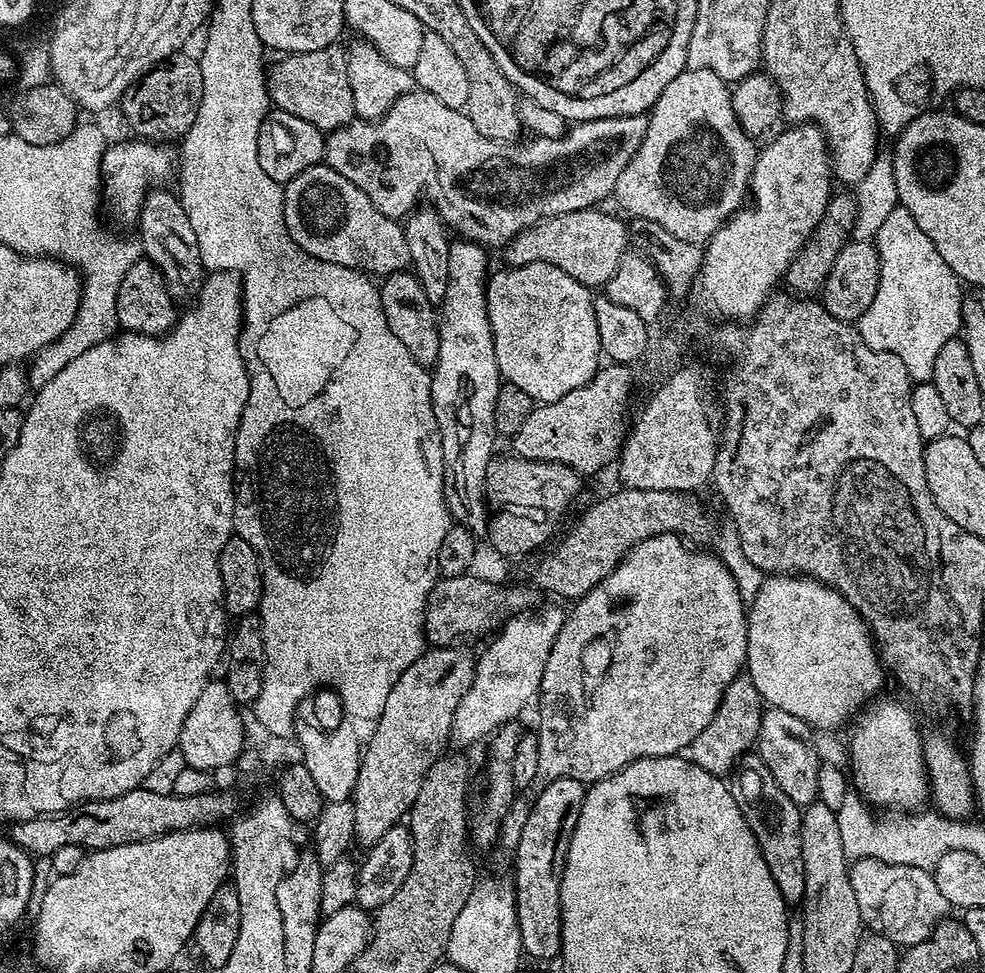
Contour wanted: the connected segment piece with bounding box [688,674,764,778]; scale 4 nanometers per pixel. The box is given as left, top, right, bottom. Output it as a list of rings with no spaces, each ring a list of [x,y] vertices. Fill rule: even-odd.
[[[746,674],[736,676],[723,692],[722,702],[719,703],[719,708],[710,724],[691,743],[688,749],[689,759],[707,773],[721,778],[727,777],[735,769],[741,757],[747,755],[755,745],[761,728],[763,709],[763,700],[753,680]]]

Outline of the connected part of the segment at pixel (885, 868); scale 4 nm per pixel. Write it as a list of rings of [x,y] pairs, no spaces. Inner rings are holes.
[[[853,859],[848,869],[848,878],[850,886],[854,888],[854,899],[858,902],[863,927],[869,932],[877,932],[890,938],[890,942],[901,949],[928,940],[937,924],[949,915],[950,906],[946,902],[946,898],[942,898],[942,890],[938,890],[938,882],[934,882],[929,869],[888,865],[886,862],[871,859]]]

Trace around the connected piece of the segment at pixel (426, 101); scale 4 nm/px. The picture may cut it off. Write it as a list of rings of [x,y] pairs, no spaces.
[[[413,90],[402,98],[398,98],[398,102],[394,102],[392,109],[385,116],[381,116],[380,119],[362,120],[356,118],[353,119],[352,123],[347,124],[346,127],[327,133],[324,142],[324,160],[334,170],[338,170],[338,174],[342,174],[342,178],[350,178],[350,182],[354,182],[354,186],[358,186],[358,190],[362,190],[362,194],[366,194],[366,198],[370,198],[370,202],[374,202],[374,206],[378,206],[378,210],[382,210],[382,214],[386,214],[391,220],[403,221],[421,203],[420,195],[424,195],[428,199],[425,201],[440,213],[445,224],[457,237],[473,240],[476,244],[480,244],[489,250],[495,250],[495,248],[500,250],[503,249],[504,245],[510,243],[515,236],[522,234],[522,230],[526,230],[538,222],[549,220],[558,214],[570,214],[574,210],[603,205],[603,200],[607,196],[609,199],[616,191],[618,174],[622,174],[622,170],[626,170],[630,158],[634,158],[634,154],[638,154],[638,146],[642,146],[642,138],[646,138],[647,129],[647,115],[615,116],[614,118],[581,120],[573,123],[559,138],[542,138],[538,136],[528,138],[525,144],[491,140],[486,138],[486,134],[478,134],[478,126],[474,126],[474,122],[470,122],[467,111],[446,106],[446,102],[438,102],[438,98],[434,98],[434,94],[429,92]]]

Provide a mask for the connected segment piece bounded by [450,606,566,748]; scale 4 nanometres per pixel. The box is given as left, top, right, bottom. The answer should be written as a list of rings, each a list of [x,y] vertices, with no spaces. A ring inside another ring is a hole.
[[[546,606],[540,610],[535,609],[533,612],[523,612],[509,617],[499,629],[500,634],[479,653],[476,662],[474,682],[471,683],[470,689],[467,690],[465,697],[458,704],[454,712],[454,721],[451,723],[451,743],[458,748],[466,748],[480,741],[484,736],[489,737],[495,733],[504,724],[515,721],[516,717],[524,706],[539,693],[542,674],[545,673],[546,660],[549,657],[550,650],[556,641],[561,628],[564,625],[566,615],[565,609],[558,606]]]

